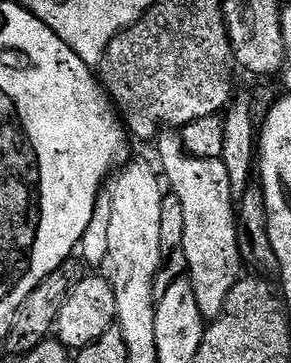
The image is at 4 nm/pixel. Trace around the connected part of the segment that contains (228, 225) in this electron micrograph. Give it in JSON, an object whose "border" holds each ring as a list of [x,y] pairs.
{"border":[[[174,132],[163,133],[157,139],[157,146],[169,193],[178,197],[184,211],[182,247],[192,292],[196,292],[196,304],[200,304],[203,319],[213,320],[222,314],[228,292],[232,292],[244,274],[244,263],[238,247],[236,196],[228,180],[228,168],[224,168],[221,158],[194,158],[187,154],[182,147],[181,137]]]}

